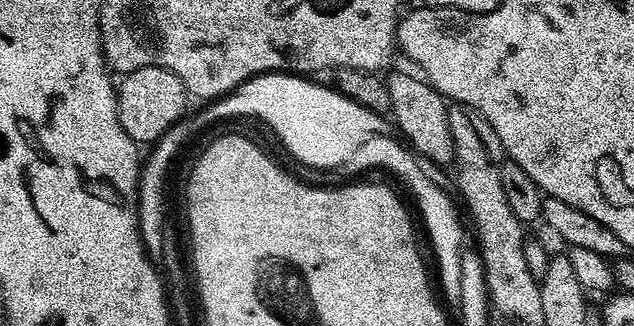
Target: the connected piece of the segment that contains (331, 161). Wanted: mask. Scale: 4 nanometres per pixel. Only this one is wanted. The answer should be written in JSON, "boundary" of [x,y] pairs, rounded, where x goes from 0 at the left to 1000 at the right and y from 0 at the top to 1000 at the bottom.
{"boundary":[[[420,224],[409,230],[399,239],[399,267],[386,267],[386,279],[380,279],[380,291],[374,291],[374,304],[364,304],[361,294],[353,294],[344,301],[341,310],[331,313],[328,322],[319,325],[315,334],[306,337],[303,356],[311,365],[323,365],[323,396],[334,393],[342,371],[360,368],[358,350],[355,340],[412,340],[412,368],[413,380],[426,390],[434,411],[443,423],[443,439],[456,463],[487,463],[487,500],[494,512],[532,512],[536,506],[549,503],[550,491],[555,488],[563,460],[576,433],[582,426],[584,417],[596,411],[603,399],[601,377],[604,377],[603,356],[593,353],[585,334],[579,334],[573,322],[566,322],[558,304],[549,304],[546,291],[538,288],[536,279],[527,273],[524,264],[519,267],[505,267],[500,255],[486,255],[486,239],[470,236],[467,227],[454,224],[456,230],[431,230],[437,224]]]}

